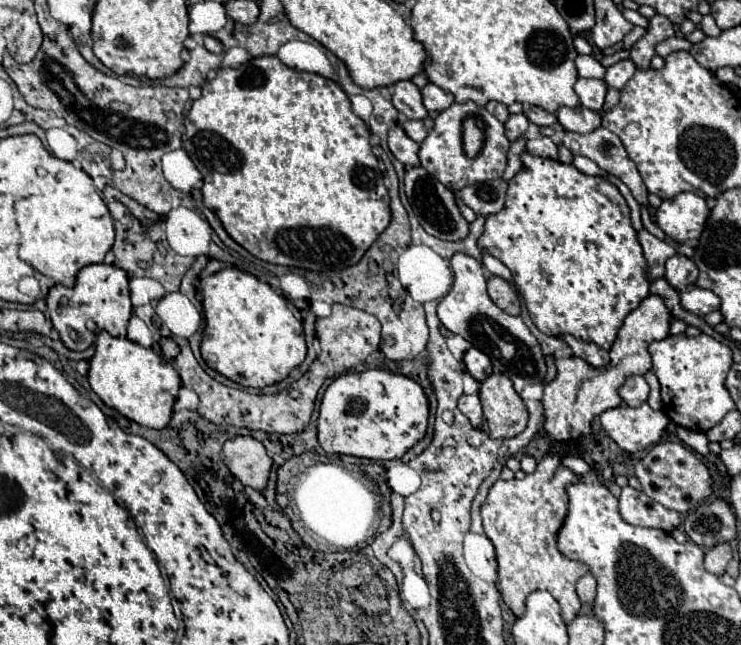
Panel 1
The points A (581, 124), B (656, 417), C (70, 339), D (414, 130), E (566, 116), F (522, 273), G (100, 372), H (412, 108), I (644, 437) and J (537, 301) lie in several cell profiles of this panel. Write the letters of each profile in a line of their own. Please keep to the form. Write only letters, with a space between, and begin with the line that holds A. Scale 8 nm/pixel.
A E
B I
C
D
F J
G
H

